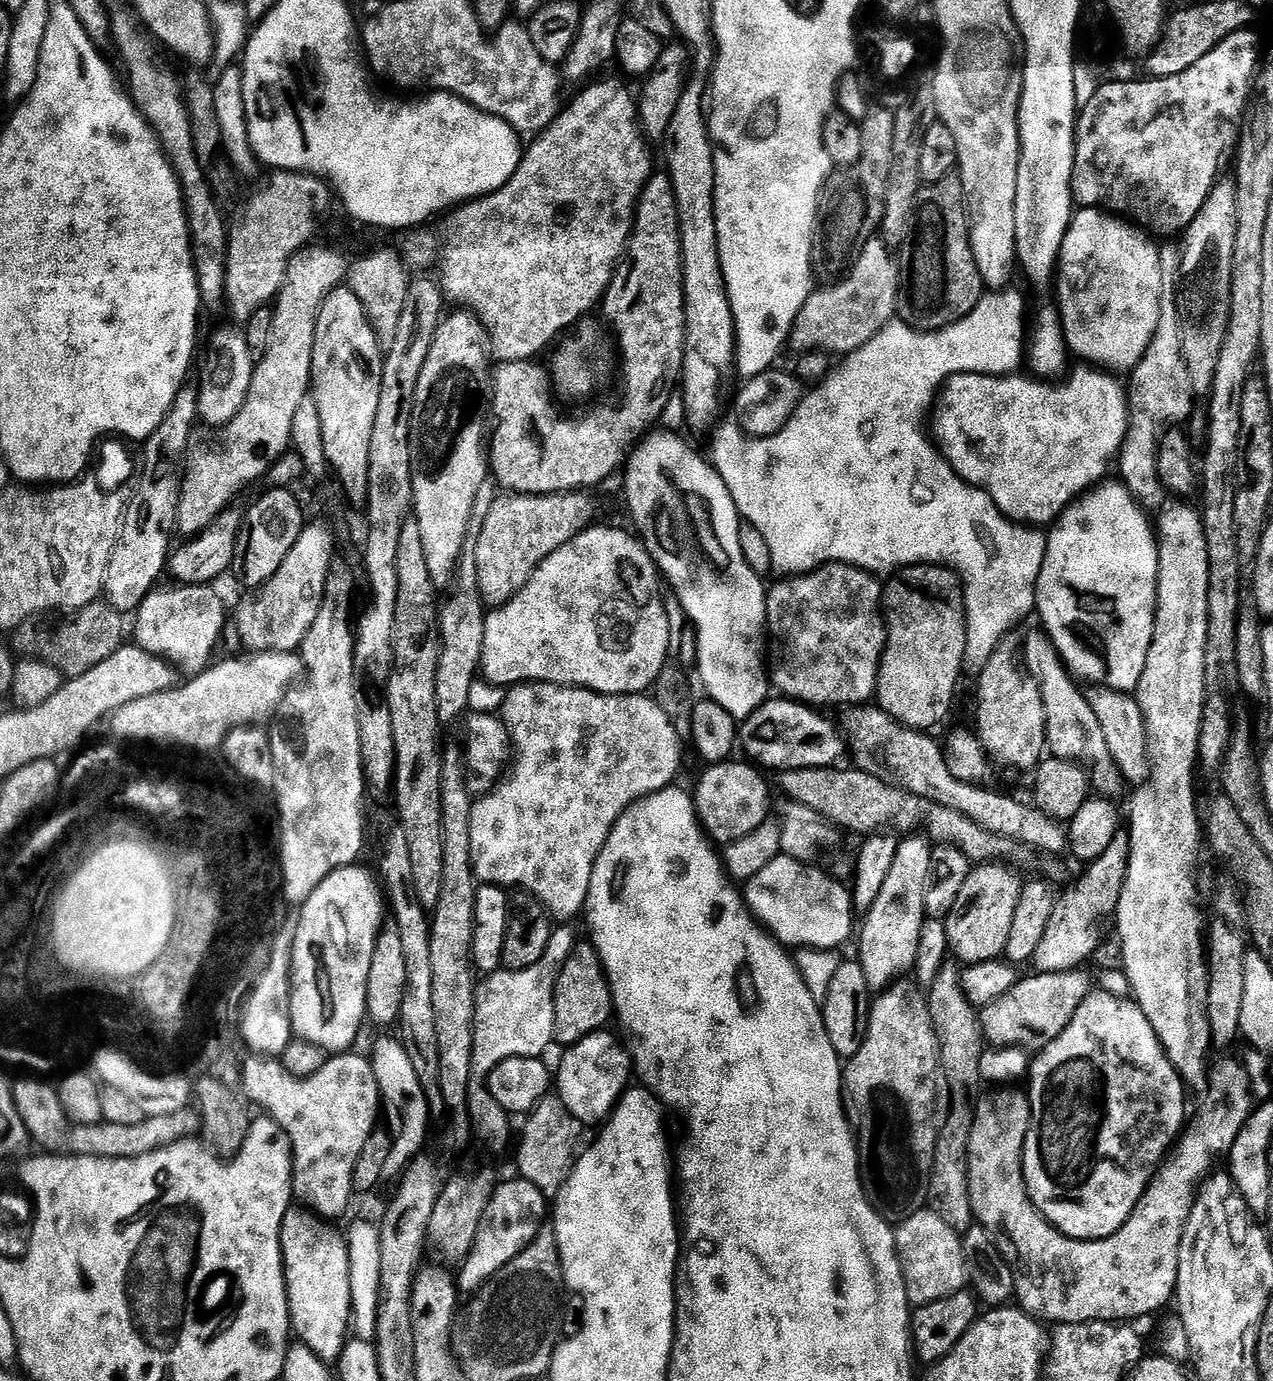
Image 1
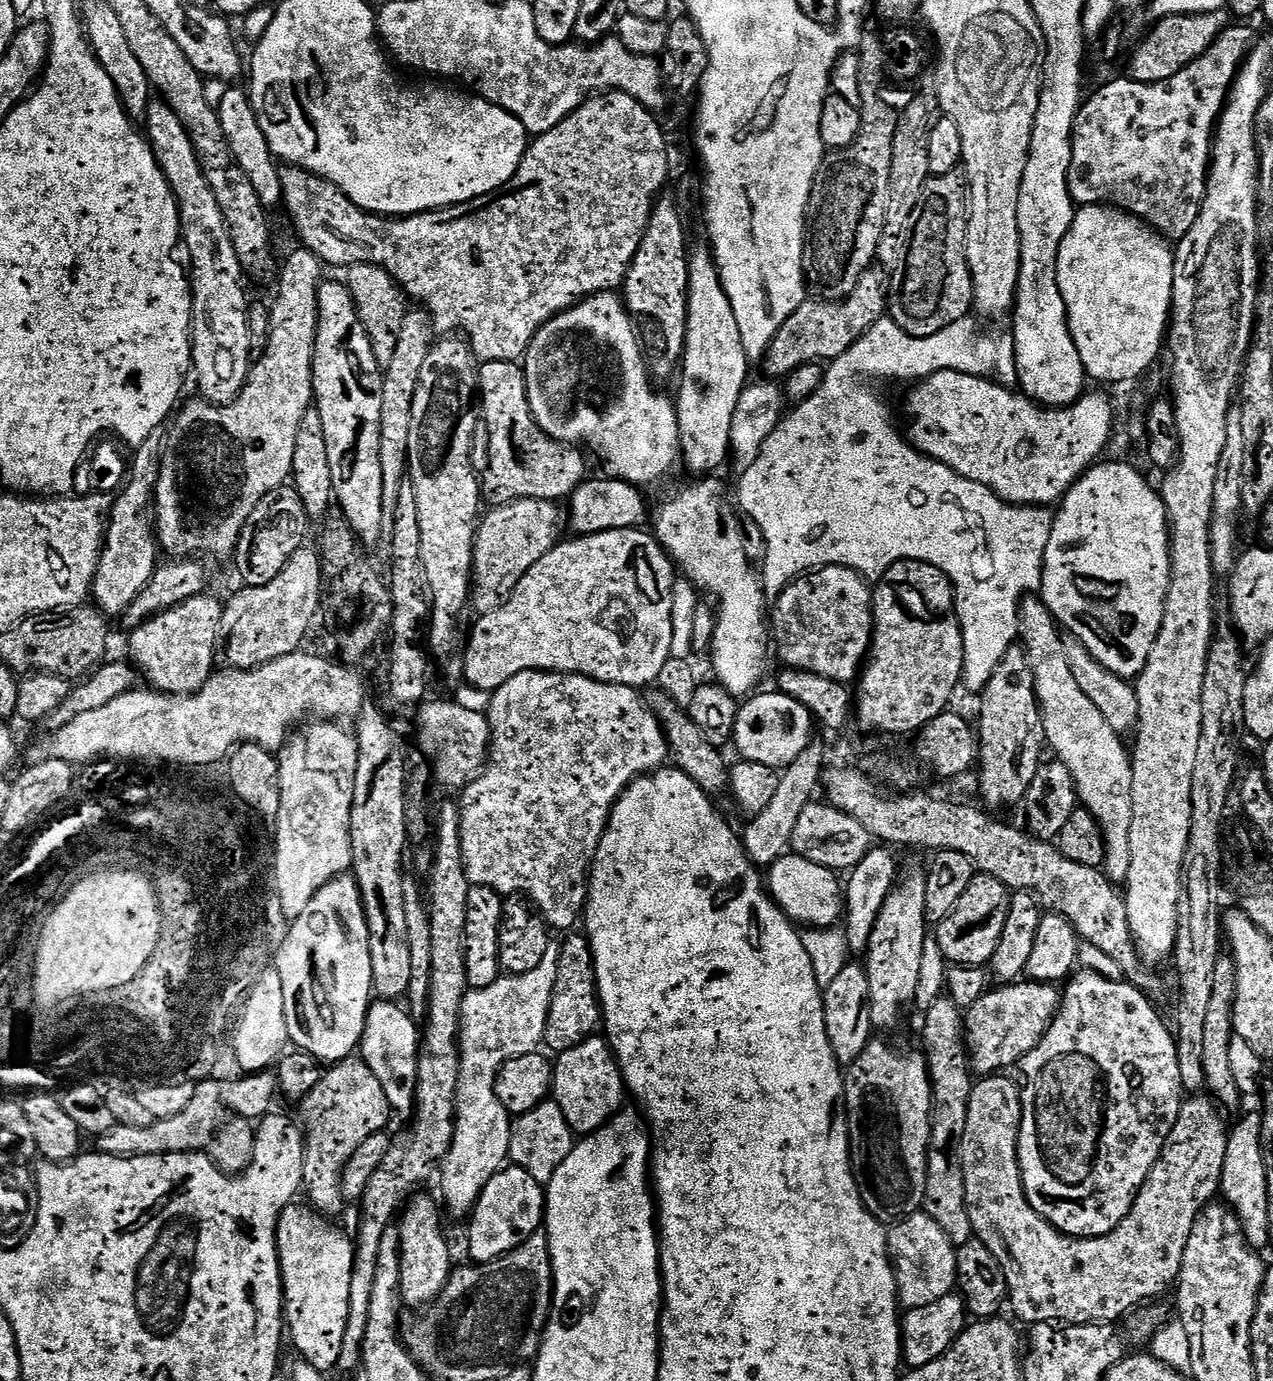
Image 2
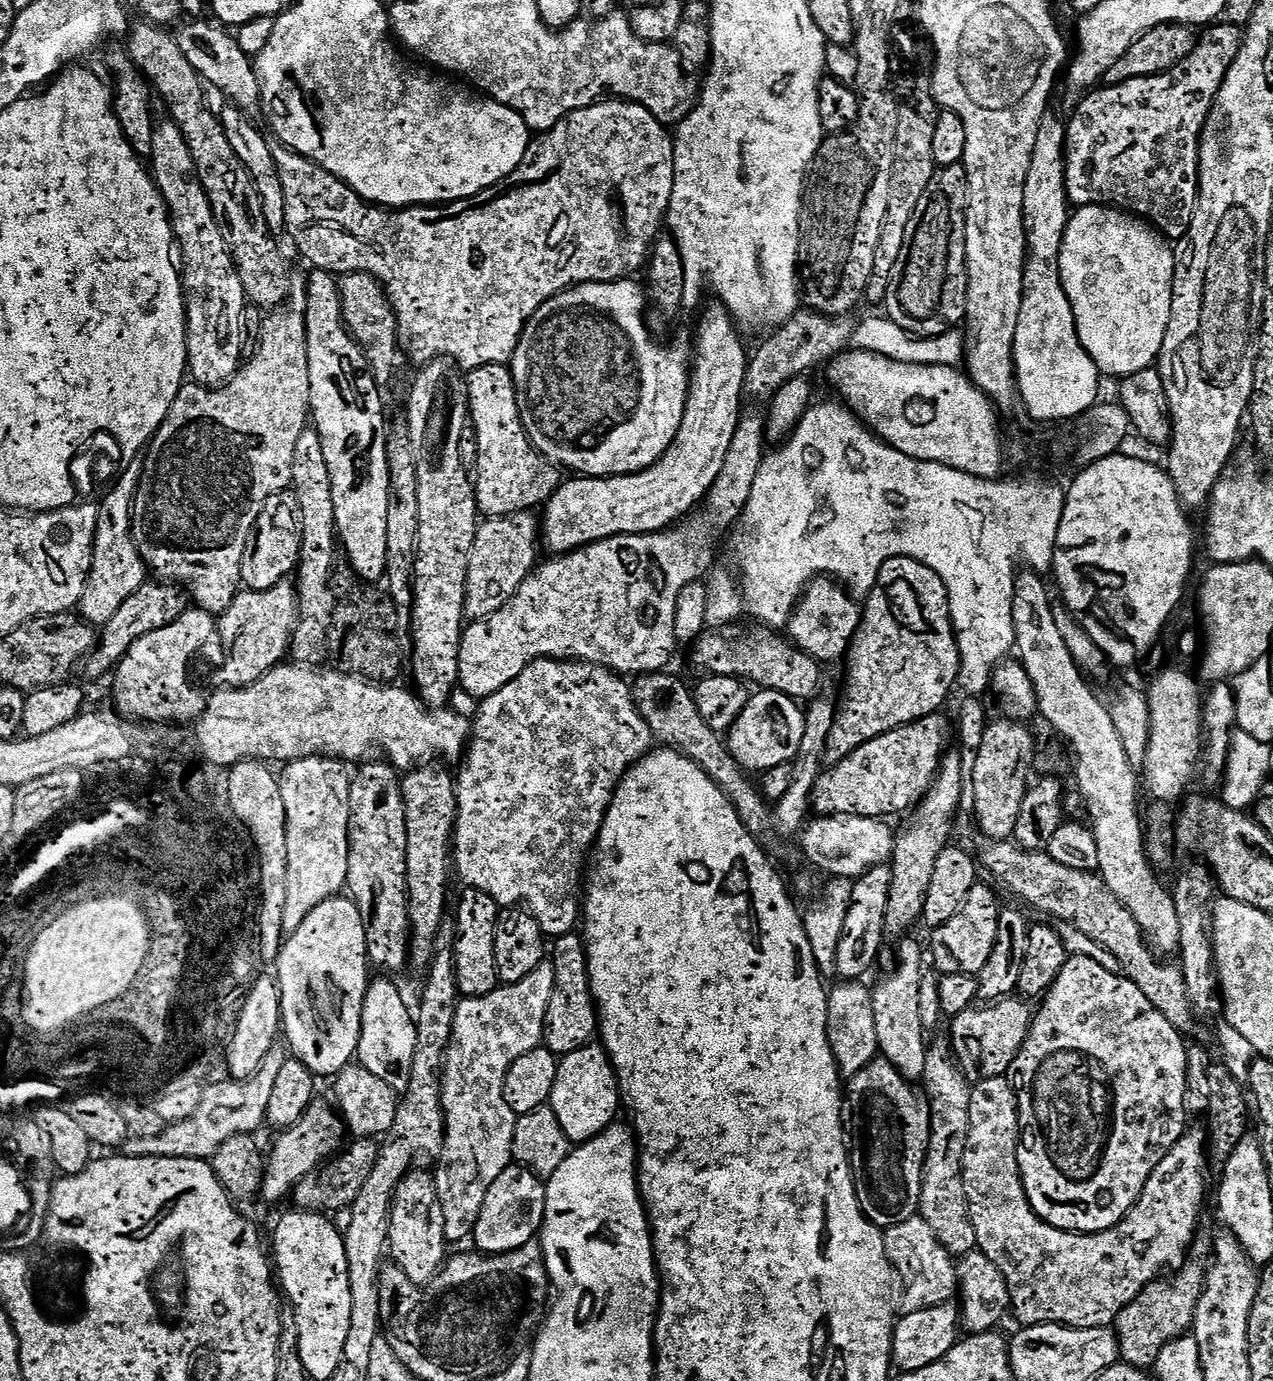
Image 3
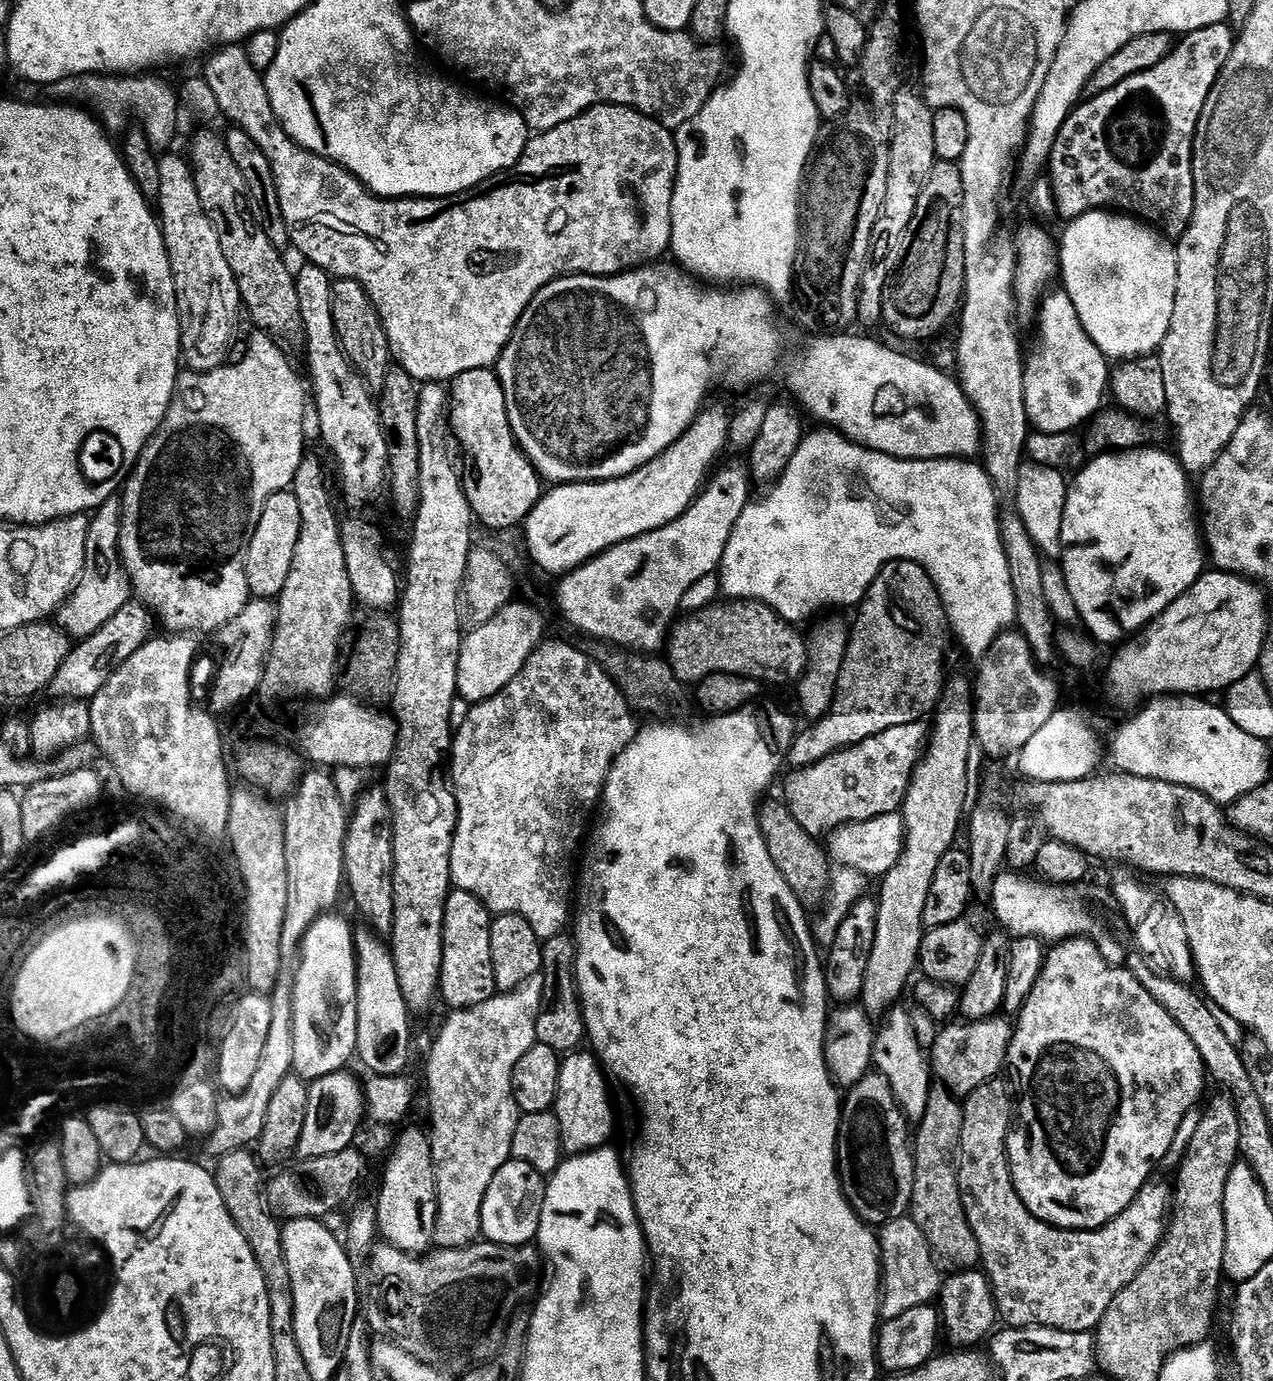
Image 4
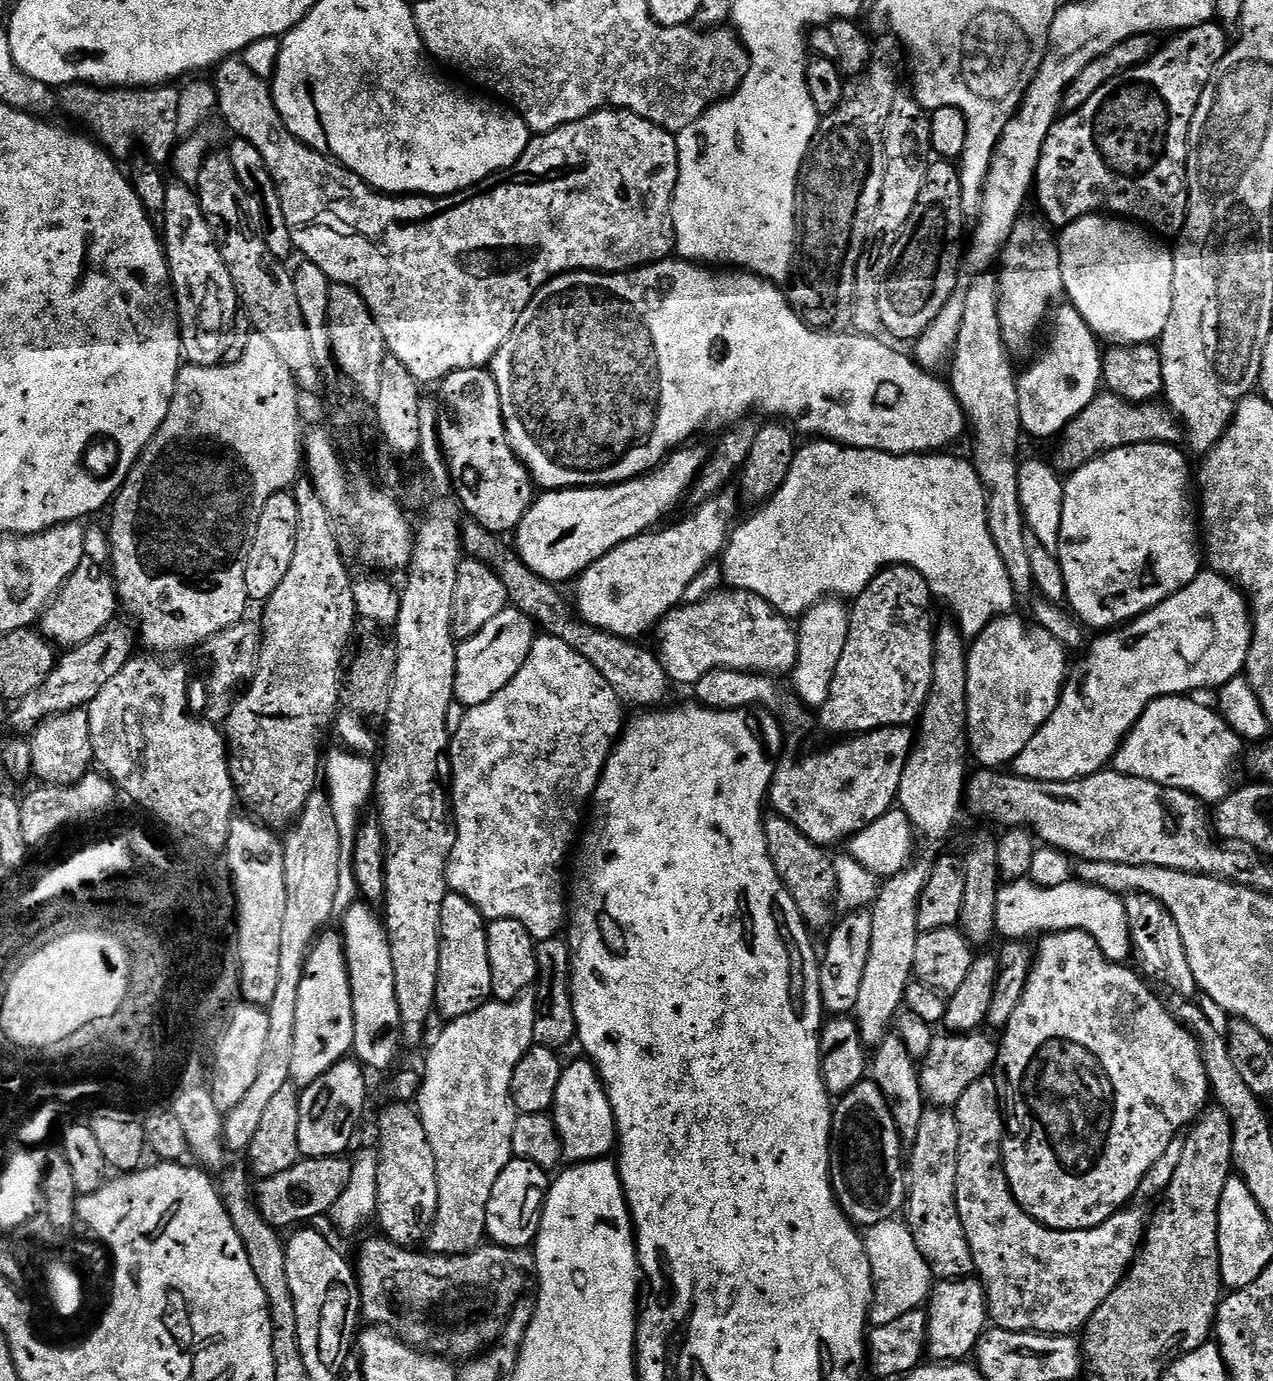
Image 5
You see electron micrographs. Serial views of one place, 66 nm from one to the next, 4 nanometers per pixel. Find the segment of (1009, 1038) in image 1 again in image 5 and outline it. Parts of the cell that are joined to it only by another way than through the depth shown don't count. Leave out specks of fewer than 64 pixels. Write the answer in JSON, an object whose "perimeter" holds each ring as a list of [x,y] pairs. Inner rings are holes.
{"perimeter":[[[983,1031],[965,1032],[963,1034],[933,1035],[932,1045],[926,1054],[920,1069],[920,1085],[924,1091],[925,1101],[932,1106],[955,1106],[958,1098],[974,1082],[985,1079],[988,1072],[998,1060],[998,1044],[995,1039],[983,1036]]]}

